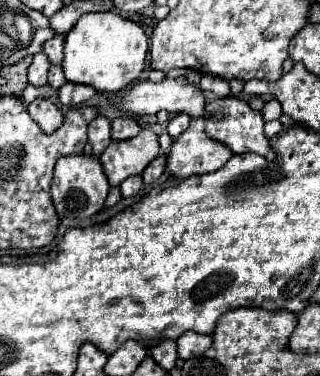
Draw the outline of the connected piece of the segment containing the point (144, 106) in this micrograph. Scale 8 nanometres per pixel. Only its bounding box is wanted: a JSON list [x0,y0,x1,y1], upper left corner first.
[112,77,206,117]

